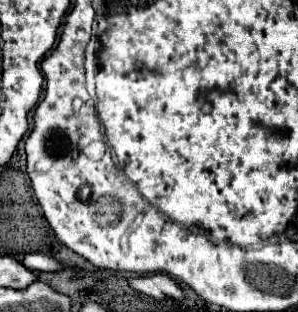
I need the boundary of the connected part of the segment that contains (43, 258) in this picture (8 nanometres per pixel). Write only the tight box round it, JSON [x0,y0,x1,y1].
[24,252,64,272]

